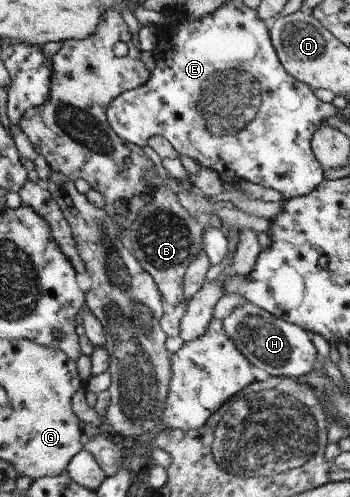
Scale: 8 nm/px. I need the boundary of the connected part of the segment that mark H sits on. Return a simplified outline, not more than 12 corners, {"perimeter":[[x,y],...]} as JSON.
{"perimeter":[[252,303],[221,325],[237,351],[270,376],[299,378],[316,349],[298,325]]}

